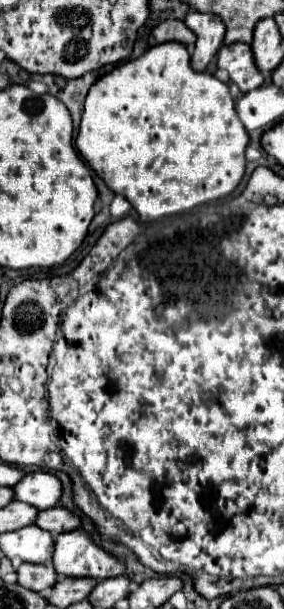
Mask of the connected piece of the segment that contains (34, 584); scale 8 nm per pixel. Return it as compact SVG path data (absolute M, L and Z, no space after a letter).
M22 563L16 571L18 575L18 585L26 587L30 591L44 591L50 589L56 581L56 571L50 563L44 565L30 565L30 563Z

